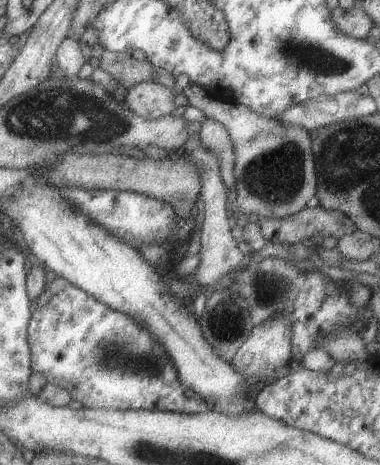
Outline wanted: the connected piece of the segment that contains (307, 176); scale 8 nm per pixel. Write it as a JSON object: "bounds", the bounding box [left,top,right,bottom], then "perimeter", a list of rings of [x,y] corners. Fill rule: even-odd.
{"bounds":[181,86,317,220],"perimeter":[[[187,86],[181,90],[191,108],[197,108],[207,120],[219,122],[233,148],[235,206],[241,214],[257,214],[267,220],[281,220],[301,212],[309,198],[317,196],[317,172],[311,152],[309,132],[295,124],[283,124],[279,118],[263,118],[245,106],[227,100],[209,98],[201,88]]]}

